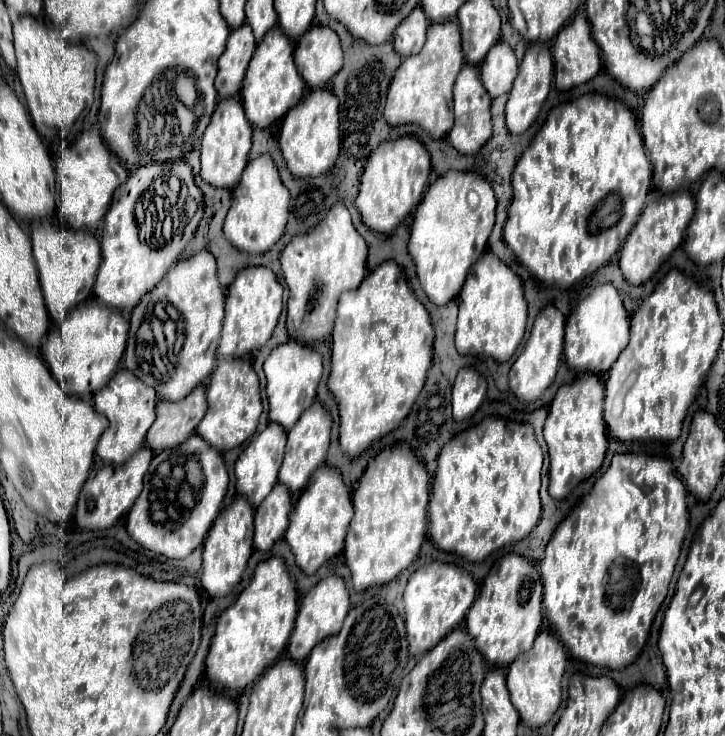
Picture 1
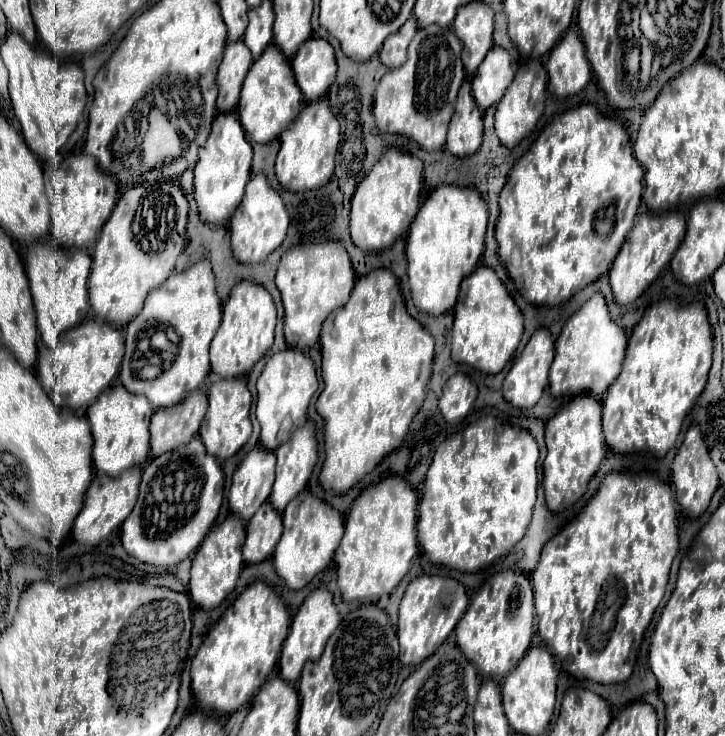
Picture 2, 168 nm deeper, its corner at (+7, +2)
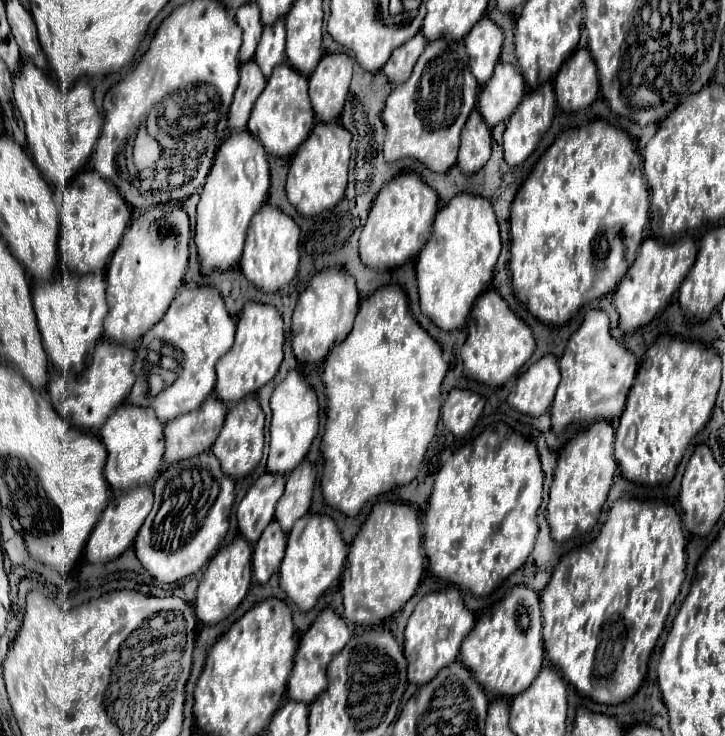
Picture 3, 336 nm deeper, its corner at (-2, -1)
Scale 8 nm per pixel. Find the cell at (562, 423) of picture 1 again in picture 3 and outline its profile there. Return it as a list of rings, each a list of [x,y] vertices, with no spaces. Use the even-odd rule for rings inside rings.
[[[596,423],[596,427],[578,433],[560,453],[554,481],[550,485],[550,501],[546,507],[546,521],[552,531],[552,539],[562,543],[578,533],[588,533],[596,527],[602,505],[612,487],[612,479],[618,471],[614,457],[614,427],[610,423]]]

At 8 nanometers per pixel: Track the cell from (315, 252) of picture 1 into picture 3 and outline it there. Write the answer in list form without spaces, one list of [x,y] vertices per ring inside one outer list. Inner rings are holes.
[[[328,269],[322,273],[316,273],[306,287],[306,291],[300,293],[298,305],[292,315],[292,349],[298,359],[298,363],[322,363],[330,349],[344,341],[346,335],[352,329],[354,317],[358,313],[360,295],[356,291],[354,279],[350,275],[344,275],[340,269]]]

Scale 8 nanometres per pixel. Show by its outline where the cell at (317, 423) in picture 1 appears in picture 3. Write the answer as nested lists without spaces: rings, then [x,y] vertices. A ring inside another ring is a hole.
[[[302,461],[296,471],[292,471],[286,479],[286,491],[276,505],[274,519],[280,523],[284,533],[290,533],[292,525],[304,517],[310,509],[312,489],[314,489],[316,471],[308,461]]]

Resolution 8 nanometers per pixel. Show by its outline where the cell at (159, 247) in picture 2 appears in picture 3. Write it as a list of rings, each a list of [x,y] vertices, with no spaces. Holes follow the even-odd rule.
[[[178,203],[152,207],[132,221],[106,271],[110,313],[104,321],[104,337],[116,343],[140,341],[168,311],[188,265],[190,223]]]

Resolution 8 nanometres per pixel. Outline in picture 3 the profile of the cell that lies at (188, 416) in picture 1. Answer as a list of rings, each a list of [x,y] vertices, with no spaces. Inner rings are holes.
[[[210,395],[200,411],[192,411],[188,415],[180,415],[166,423],[166,463],[178,463],[192,455],[202,455],[210,451],[212,443],[216,441],[224,419],[226,419],[228,405],[220,401],[216,395]]]

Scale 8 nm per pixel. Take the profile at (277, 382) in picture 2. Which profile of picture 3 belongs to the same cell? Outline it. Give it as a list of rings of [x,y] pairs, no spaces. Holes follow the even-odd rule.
[[[290,371],[288,377],[274,389],[272,399],[272,425],[270,425],[270,453],[268,471],[274,475],[290,475],[306,457],[312,439],[318,433],[318,399],[306,377],[298,371]]]

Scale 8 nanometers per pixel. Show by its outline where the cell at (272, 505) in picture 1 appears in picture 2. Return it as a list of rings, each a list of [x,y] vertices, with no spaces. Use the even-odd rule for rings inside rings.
[[[263,502],[255,516],[247,522],[247,540],[243,544],[243,560],[245,562],[261,562],[275,550],[279,536],[283,534],[281,514],[271,506],[271,502]]]

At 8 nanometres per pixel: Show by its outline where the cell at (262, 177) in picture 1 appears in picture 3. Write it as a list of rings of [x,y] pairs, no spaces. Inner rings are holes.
[[[266,203],[264,211],[260,211],[260,215],[252,219],[252,227],[248,227],[248,239],[240,261],[240,271],[254,287],[262,289],[264,293],[278,293],[298,273],[298,263],[300,263],[298,237],[300,237],[300,227],[280,209]]]

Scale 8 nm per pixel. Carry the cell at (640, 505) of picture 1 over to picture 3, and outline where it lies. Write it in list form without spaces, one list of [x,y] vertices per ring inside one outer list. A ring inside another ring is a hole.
[[[616,501],[612,505],[612,509],[608,511],[608,519],[602,525],[602,531],[596,537],[596,543],[588,543],[584,545],[580,551],[570,551],[568,555],[564,555],[560,559],[560,563],[556,565],[552,579],[548,583],[548,587],[542,591],[540,595],[540,603],[542,603],[542,617],[544,617],[544,627],[542,627],[542,635],[544,635],[544,645],[546,645],[546,655],[550,659],[550,663],[554,663],[562,675],[568,679],[568,683],[572,683],[576,687],[578,693],[590,697],[596,703],[602,705],[618,705],[626,699],[630,699],[642,679],[646,677],[648,671],[648,659],[650,653],[664,629],[668,611],[672,607],[672,603],[676,601],[680,589],[682,589],[682,581],[686,575],[686,537],[682,531],[682,523],[680,523],[680,515],[676,513],[676,509],[672,505],[664,505],[664,503],[638,503],[638,501]]]

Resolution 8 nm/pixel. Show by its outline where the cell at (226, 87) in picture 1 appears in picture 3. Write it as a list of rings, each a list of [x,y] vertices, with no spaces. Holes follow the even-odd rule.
[[[244,63],[244,67],[240,67],[240,83],[238,89],[234,93],[234,101],[230,107],[230,115],[228,115],[228,127],[232,131],[244,131],[250,111],[256,103],[256,99],[260,97],[260,93],[266,87],[266,79],[260,71],[260,67],[256,67],[256,63]]]

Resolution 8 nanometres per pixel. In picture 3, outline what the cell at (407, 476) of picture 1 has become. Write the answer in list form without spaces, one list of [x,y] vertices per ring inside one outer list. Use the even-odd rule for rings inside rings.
[[[396,503],[374,505],[368,521],[350,545],[348,571],[340,585],[344,597],[344,617],[360,627],[368,627],[380,625],[384,619],[400,613],[422,581],[424,563],[426,555],[422,551],[416,509]]]

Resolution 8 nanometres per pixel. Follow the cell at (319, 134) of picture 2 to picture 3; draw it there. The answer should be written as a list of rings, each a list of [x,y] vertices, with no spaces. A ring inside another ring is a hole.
[[[318,123],[312,135],[300,145],[300,151],[292,157],[286,197],[302,217],[320,215],[322,211],[336,207],[336,203],[344,197],[350,165],[350,139],[352,135],[348,135],[340,123]]]

